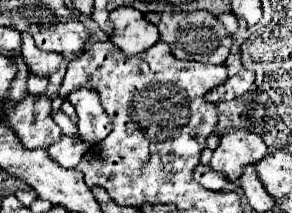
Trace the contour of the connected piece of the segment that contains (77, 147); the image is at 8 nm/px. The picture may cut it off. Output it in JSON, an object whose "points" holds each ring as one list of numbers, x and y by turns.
{"points":[[62,136,60,142,56,142,48,148,48,154,62,168,76,168,78,162,82,160,82,156,86,154,86,150,88,150,88,146,82,140,74,138,74,136]]}

